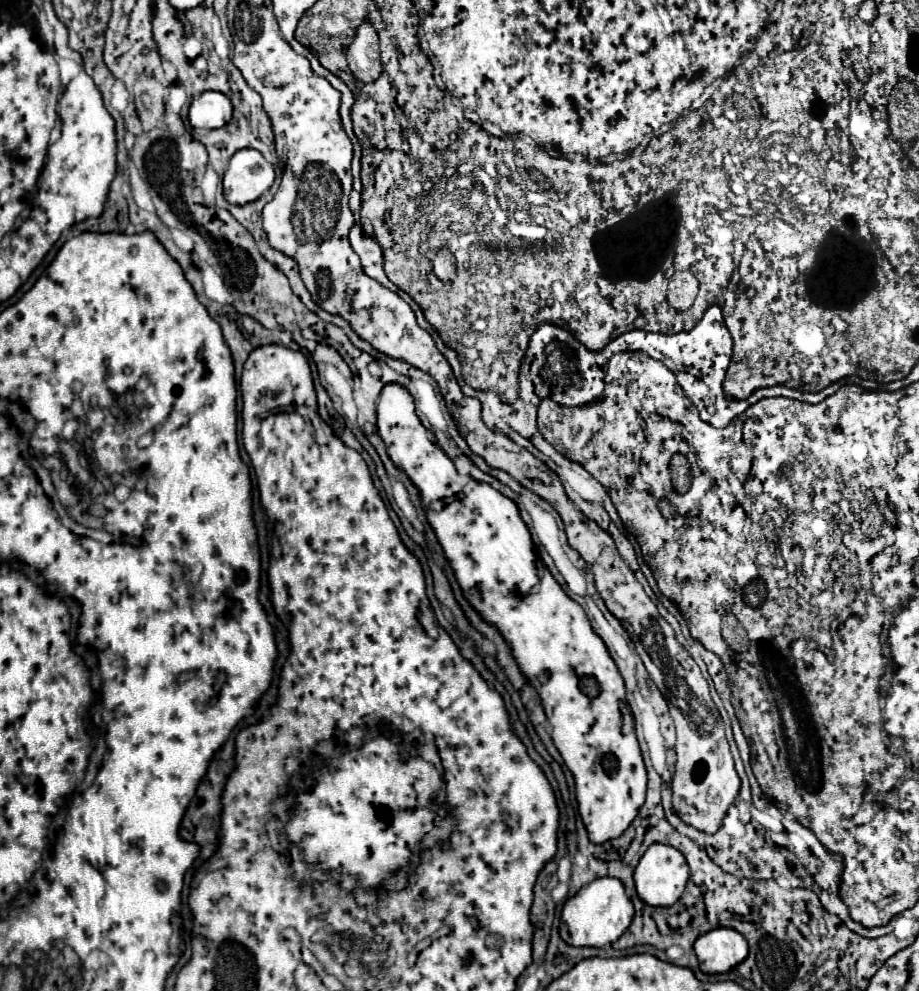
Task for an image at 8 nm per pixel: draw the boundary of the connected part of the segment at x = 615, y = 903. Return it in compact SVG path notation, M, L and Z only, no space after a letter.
M595 878L593 882L585 884L577 894L567 898L563 912L561 912L561 938L571 946L607 946L613 944L631 924L633 920L633 906L625 894L623 882L617 878Z

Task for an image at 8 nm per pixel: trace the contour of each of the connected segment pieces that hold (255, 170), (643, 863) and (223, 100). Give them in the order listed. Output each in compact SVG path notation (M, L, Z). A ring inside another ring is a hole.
M239 150L223 176L223 194L229 204L249 204L257 200L275 180L273 166L259 154L259 150Z
M651 844L647 848L647 852L641 856L637 868L635 868L635 886L637 886L637 894L643 902L651 904L651 906L671 906L675 904L683 890L685 884L689 880L689 866L685 862L685 856L667 844Z
M203 92L191 102L189 124L195 130L213 130L225 126L233 116L231 100L223 92Z

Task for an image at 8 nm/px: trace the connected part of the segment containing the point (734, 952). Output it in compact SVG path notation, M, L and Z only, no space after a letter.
M715 928L695 942L699 968L705 974L729 972L747 958L747 940L731 928Z

